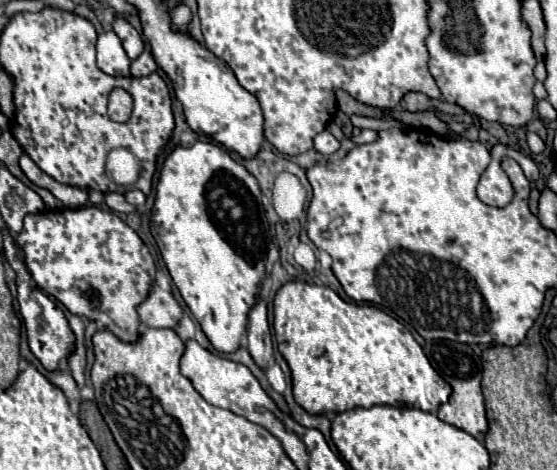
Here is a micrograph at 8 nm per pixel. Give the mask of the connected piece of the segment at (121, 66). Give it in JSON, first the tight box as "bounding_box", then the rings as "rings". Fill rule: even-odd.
{"bounding_box":[97,32,129,76],"rings":[[[103,32],[97,40],[97,66],[109,76],[129,76],[129,56],[115,32]]]}

